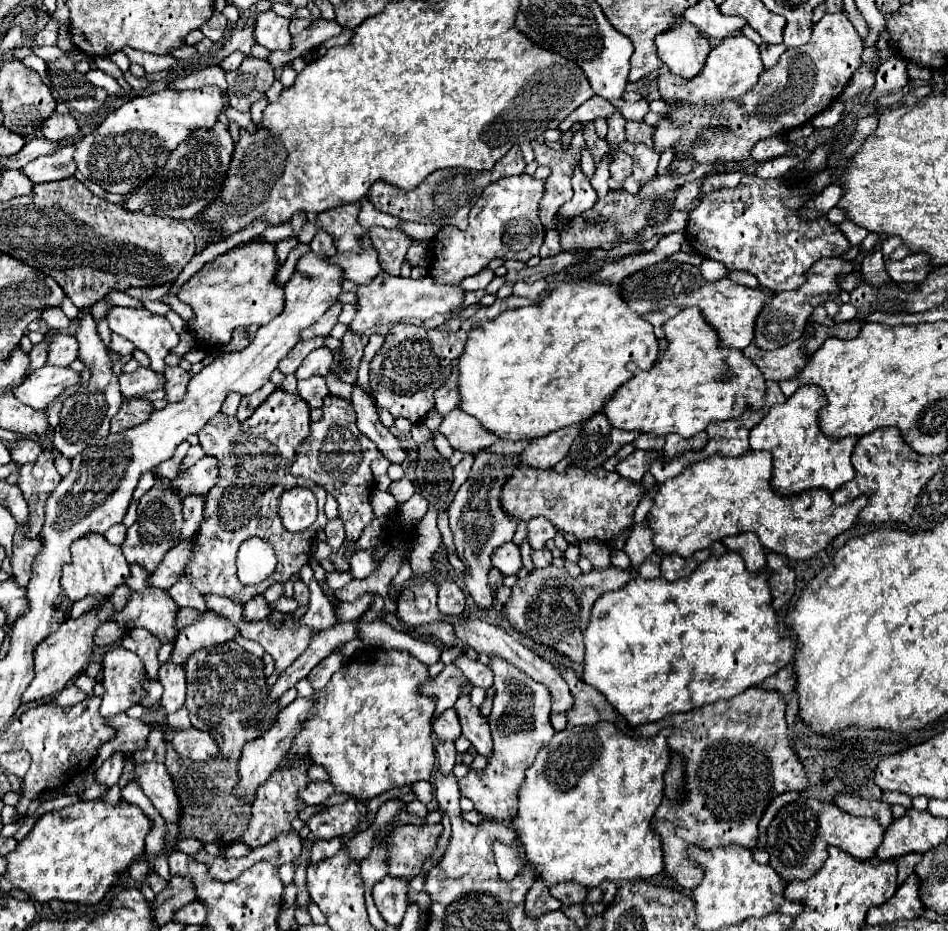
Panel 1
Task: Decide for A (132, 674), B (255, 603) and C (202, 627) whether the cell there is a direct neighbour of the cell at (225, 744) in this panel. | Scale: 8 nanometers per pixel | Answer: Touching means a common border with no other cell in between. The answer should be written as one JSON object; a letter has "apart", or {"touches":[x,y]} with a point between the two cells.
{"A":"apart","B":"apart","C":{"touches":[206,647]}}

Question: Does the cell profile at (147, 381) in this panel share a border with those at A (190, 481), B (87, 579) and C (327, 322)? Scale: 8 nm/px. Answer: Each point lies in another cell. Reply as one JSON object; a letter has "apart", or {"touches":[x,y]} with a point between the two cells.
{"A":"apart","B":"apart","C":"apart"}

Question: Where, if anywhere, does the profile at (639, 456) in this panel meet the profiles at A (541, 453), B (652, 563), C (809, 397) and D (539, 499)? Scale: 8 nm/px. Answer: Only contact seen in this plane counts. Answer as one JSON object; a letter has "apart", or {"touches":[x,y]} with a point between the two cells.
{"A":"apart","B":"apart","C":"apart","D":{"touches":[626,478]}}

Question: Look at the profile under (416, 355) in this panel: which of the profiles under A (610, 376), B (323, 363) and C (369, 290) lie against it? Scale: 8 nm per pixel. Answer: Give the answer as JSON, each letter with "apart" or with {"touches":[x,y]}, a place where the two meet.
{"A":{"touches":[498,315]},"B":"apart","C":{"touches":[403,321]}}

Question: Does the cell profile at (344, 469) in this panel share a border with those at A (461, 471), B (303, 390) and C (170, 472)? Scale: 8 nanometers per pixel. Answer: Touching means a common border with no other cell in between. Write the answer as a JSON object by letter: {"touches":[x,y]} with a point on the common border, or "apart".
{"A":"apart","B":{"touches":[323,399]},"C":"apart"}

